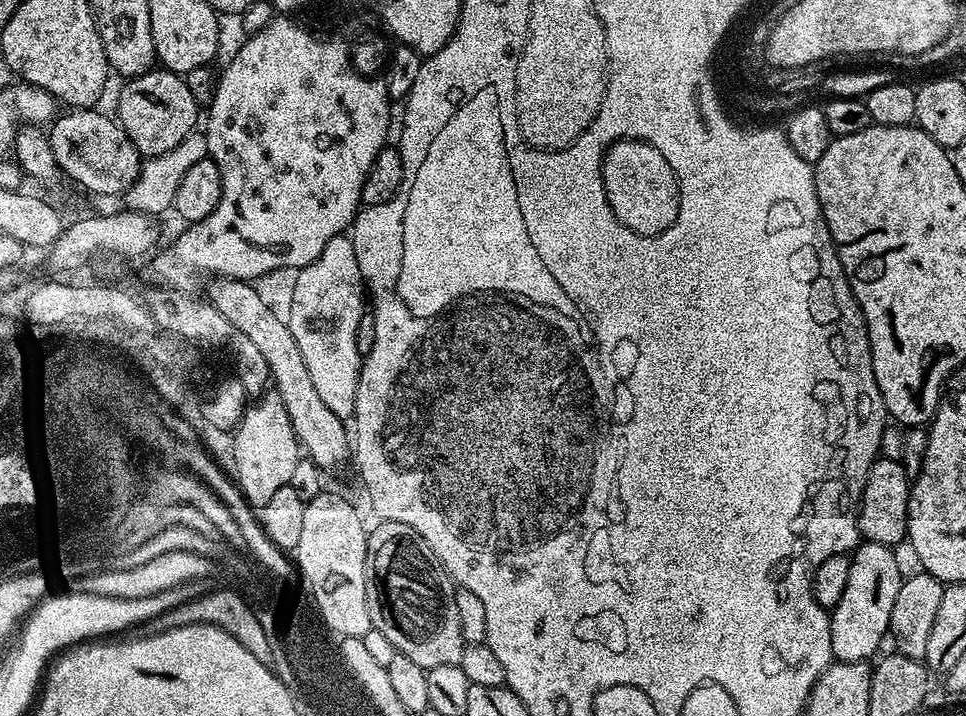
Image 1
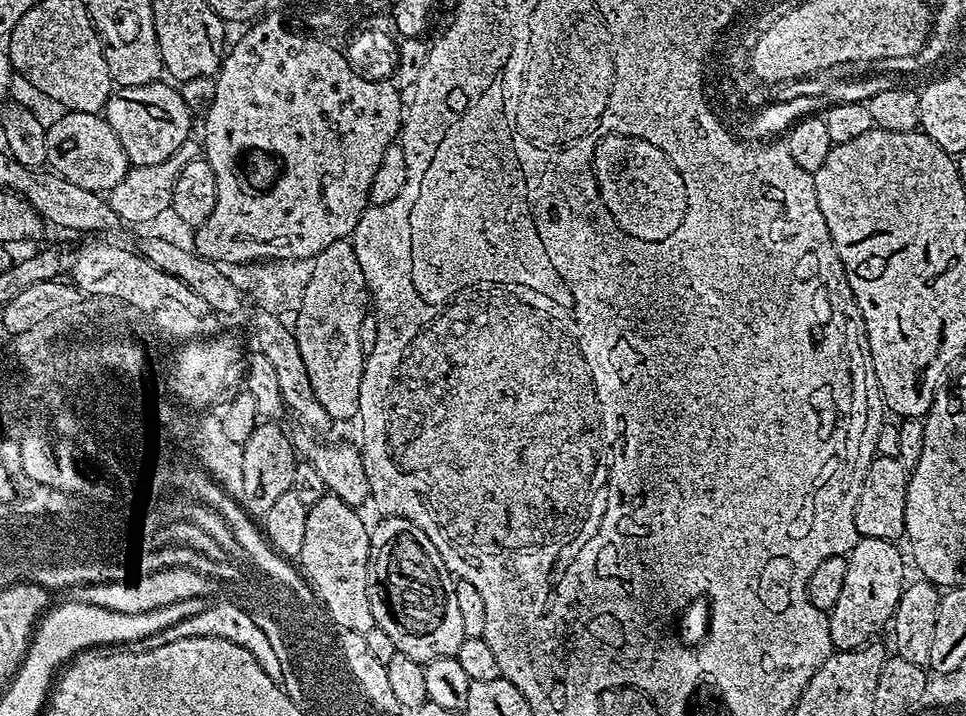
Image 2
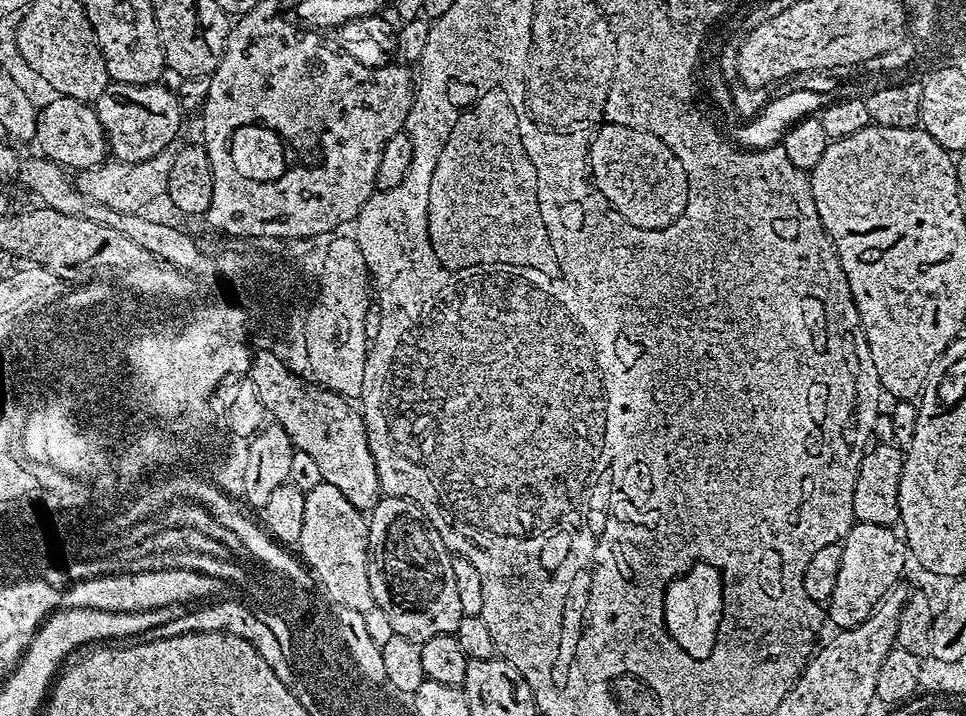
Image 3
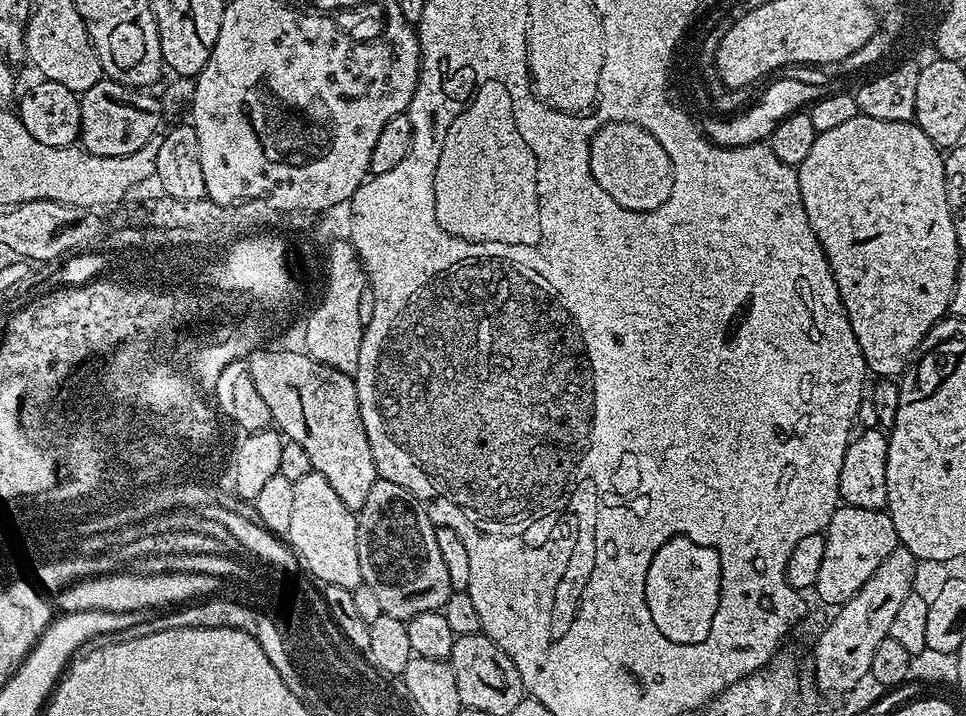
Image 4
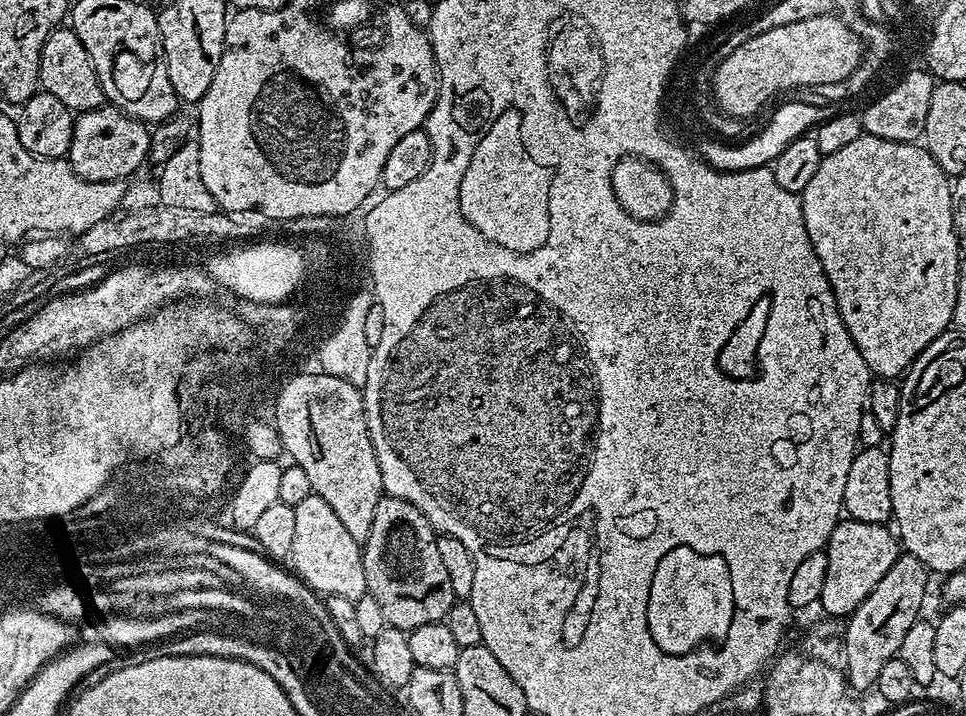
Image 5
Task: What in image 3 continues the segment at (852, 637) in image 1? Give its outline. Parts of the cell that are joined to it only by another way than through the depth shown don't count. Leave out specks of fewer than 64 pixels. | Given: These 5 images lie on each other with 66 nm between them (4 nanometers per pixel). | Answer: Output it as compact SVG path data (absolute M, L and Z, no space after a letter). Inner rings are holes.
M853 523L848 535L842 541L842 566L838 569L838 582L834 586L834 594L826 605L827 619L832 622L833 629L851 630L860 625L868 615L876 609L877 604L893 591L892 588L900 580L904 572L904 563L909 563L910 556L906 551L906 544L895 531L877 524Z

